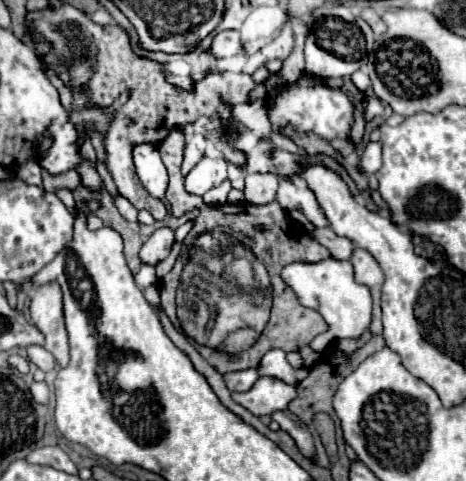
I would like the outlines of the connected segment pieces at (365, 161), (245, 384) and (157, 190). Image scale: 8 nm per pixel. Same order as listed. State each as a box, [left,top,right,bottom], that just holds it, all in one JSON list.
[[360,142,382,174],[224,368,260,392],[134,144,168,200]]

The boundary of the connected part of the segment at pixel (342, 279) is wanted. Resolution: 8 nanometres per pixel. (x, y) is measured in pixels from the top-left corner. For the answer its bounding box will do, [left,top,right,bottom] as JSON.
[282,258,372,354]

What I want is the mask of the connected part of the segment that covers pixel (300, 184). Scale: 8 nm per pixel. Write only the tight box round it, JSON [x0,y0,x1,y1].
[278,178,328,228]

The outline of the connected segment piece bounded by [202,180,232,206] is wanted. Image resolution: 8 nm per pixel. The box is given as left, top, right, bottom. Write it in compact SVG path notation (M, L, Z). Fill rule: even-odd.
M226 180L226 182L222 182L220 186L216 186L216 188L212 188L212 190L208 190L202 198L204 198L204 204L208 204L208 206L222 206L222 204L226 204L226 196L228 196L228 192L230 192L230 180Z

